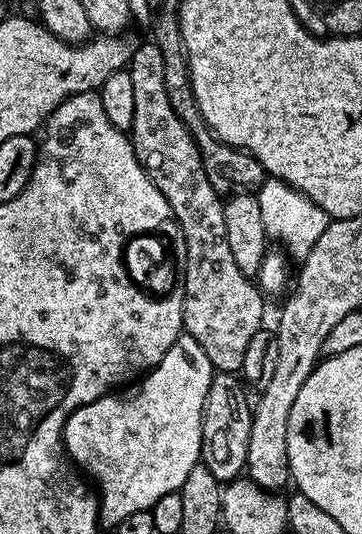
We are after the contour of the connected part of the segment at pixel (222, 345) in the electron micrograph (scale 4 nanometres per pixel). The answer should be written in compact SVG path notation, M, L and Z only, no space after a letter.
M155 42L136 44L126 71L134 85L134 122L130 139L138 162L162 190L174 210L186 242L184 271L184 332L202 346L216 372L240 372L250 338L265 323L265 297L259 287L234 262L226 238L224 200L214 190L204 169L202 154L182 118L174 114L166 95L166 58Z

